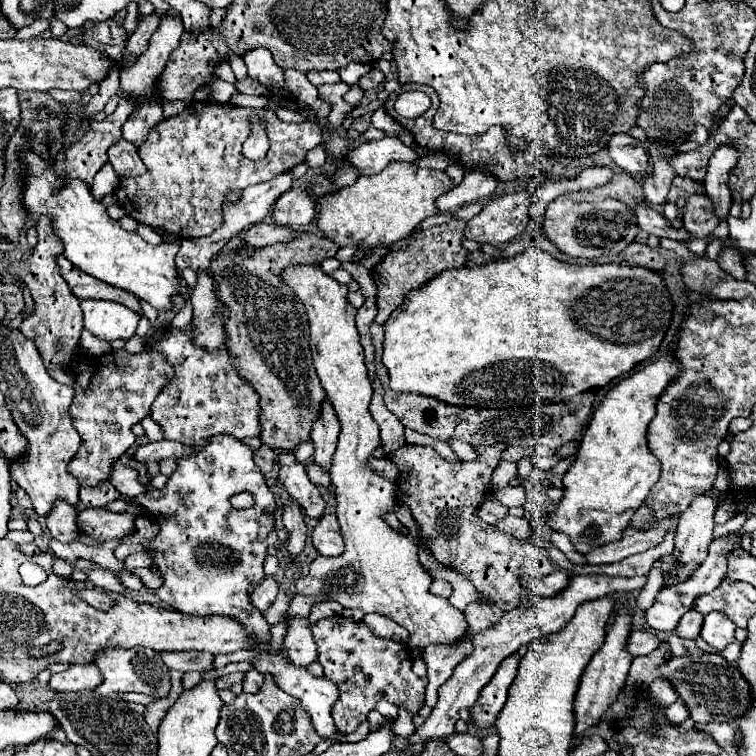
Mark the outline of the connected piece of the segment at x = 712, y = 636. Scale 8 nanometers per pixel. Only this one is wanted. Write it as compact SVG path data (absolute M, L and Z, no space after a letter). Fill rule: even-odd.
M711 612L705 616L701 638L721 652L727 644L731 644L735 640L735 628L737 626L733 626L733 622L729 622L729 618L725 618L725 614Z

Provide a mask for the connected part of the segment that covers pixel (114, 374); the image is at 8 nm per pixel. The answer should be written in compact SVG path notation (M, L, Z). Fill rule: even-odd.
M79 348L77 353L79 359L71 366L75 374L75 396L69 414L81 434L81 446L71 466L81 486L97 486L111 478L113 464L135 444L131 428L149 416L153 400L175 374L167 358L155 350L143 350L139 354L111 350L97 359L85 355Z

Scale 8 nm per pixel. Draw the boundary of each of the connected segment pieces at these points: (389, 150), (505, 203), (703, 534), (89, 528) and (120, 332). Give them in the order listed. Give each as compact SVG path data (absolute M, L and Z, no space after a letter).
M395 136L363 142L359 148L353 150L353 166L357 166L357 170L361 170L363 176L381 172L393 160L415 162L415 158L417 158L415 150Z
M515 192L491 200L465 226L465 238L479 244L503 244L519 236L529 224L529 192Z
M701 494L701 498L695 498L693 504L681 514L673 550L679 564L669 570L671 578L667 580L667 586L687 582L707 558L707 546L713 542L715 508L715 500L709 494Z
M87 508L77 516L79 530L85 530L85 536L95 542L119 540L135 532L135 516L115 514L105 508Z
M83 300L85 328L103 340L129 340L139 324L139 314L117 302L107 300Z

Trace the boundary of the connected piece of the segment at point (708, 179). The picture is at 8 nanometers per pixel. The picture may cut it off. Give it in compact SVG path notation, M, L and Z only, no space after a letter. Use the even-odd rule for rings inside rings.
M721 146L715 150L713 158L709 160L707 176L703 180L707 196L713 200L715 214L719 220L727 220L731 208L731 192L727 186L729 170L737 164L737 150L731 146Z

